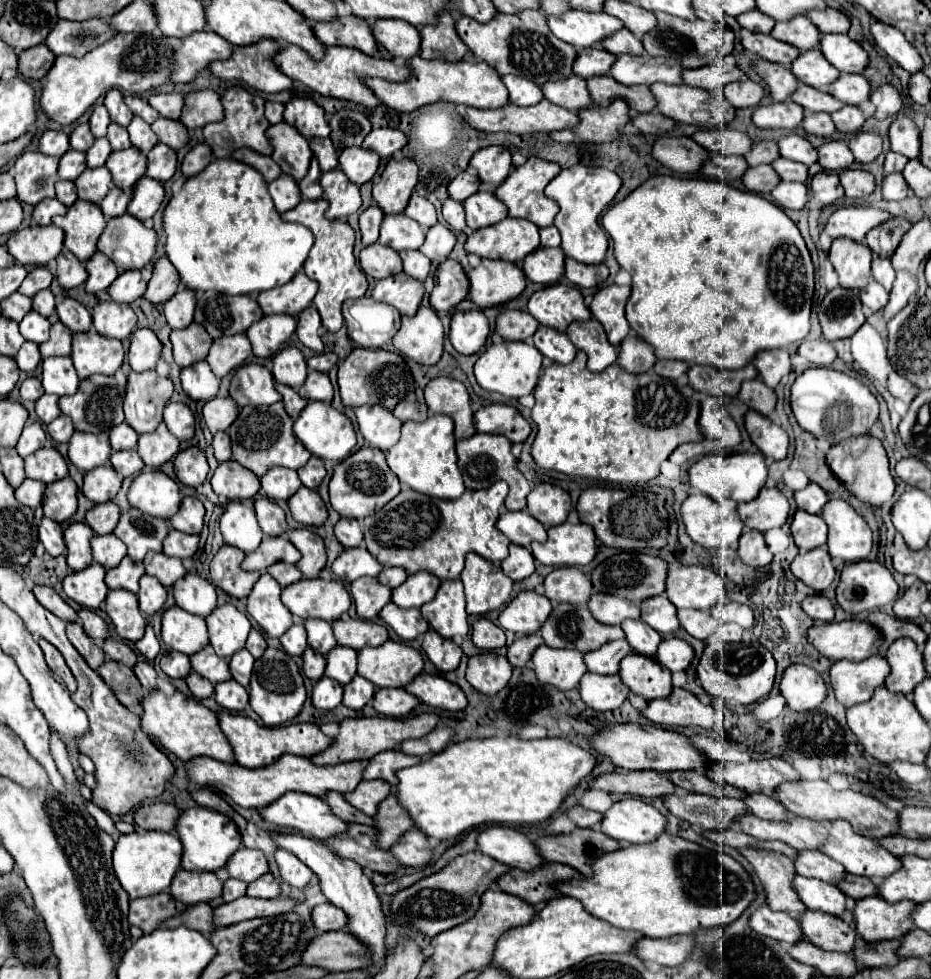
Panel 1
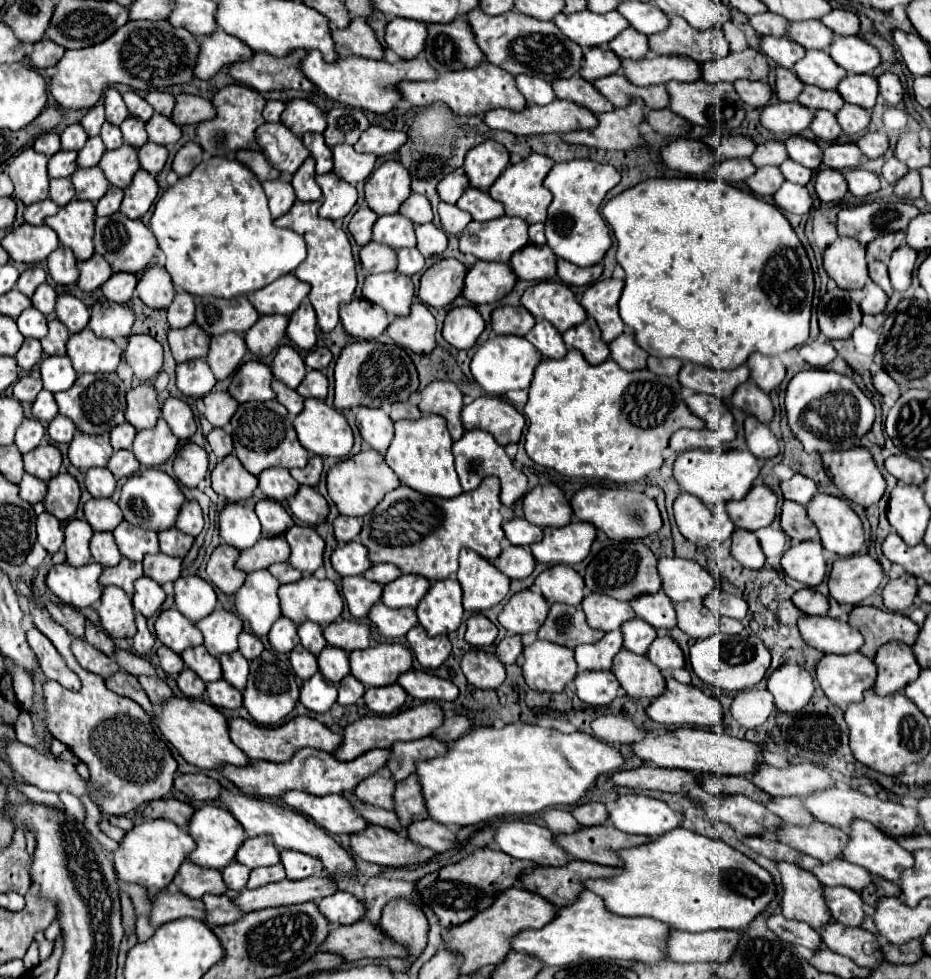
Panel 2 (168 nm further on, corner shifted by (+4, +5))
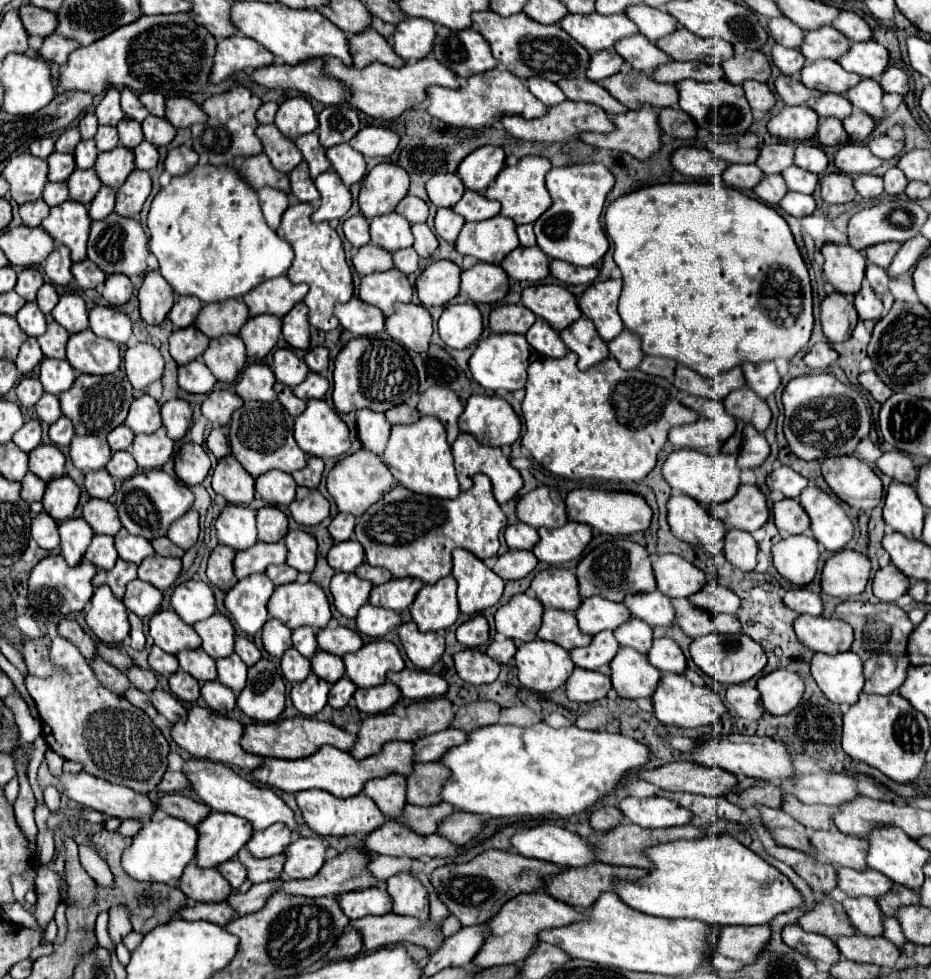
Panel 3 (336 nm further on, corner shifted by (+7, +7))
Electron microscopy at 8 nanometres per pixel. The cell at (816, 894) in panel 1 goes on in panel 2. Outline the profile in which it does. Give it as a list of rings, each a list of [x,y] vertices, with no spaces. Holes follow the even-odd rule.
[[[825,887],[825,899],[835,921],[849,927],[863,925],[865,909],[863,909],[861,895],[857,891],[849,887]]]

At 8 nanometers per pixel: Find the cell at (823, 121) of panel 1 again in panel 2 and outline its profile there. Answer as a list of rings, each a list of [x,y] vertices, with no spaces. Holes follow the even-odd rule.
[[[817,111],[817,117],[811,123],[811,131],[817,135],[817,139],[827,141],[827,143],[837,141],[843,133],[837,119],[835,119],[835,115],[829,113],[829,111]]]

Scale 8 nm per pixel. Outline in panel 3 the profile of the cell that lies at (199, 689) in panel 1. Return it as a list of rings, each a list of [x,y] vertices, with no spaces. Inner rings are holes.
[[[180,669],[170,677],[170,689],[184,703],[196,703],[196,699],[200,697],[200,683]]]

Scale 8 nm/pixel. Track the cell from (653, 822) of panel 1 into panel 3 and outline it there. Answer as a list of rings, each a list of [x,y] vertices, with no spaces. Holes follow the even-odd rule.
[[[626,797],[620,801],[618,809],[626,819],[630,819],[630,823],[640,825],[644,829],[676,827],[690,823],[690,811],[686,811],[682,805],[666,797],[646,797],[646,799]]]

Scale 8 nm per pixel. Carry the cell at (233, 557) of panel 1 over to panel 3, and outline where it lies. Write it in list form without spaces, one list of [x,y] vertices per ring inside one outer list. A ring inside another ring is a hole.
[[[218,545],[218,547],[212,551],[210,559],[208,559],[206,575],[208,575],[210,583],[214,583],[216,587],[220,587],[224,593],[238,583],[234,571],[232,571],[234,555],[236,555],[236,551],[230,549],[228,545]]]

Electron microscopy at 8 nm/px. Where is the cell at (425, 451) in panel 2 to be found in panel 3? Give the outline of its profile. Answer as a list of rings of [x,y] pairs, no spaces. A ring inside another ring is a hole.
[[[420,417],[412,425],[392,425],[386,451],[382,453],[382,461],[386,463],[394,479],[414,493],[442,499],[454,499],[460,493],[450,445],[446,441],[446,431],[442,423],[434,417]]]

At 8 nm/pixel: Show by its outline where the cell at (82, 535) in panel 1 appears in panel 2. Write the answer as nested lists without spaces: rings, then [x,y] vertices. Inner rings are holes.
[[[69,521],[65,525],[65,547],[67,547],[67,563],[73,567],[87,565],[91,561],[89,541],[93,537],[93,529],[87,521]]]

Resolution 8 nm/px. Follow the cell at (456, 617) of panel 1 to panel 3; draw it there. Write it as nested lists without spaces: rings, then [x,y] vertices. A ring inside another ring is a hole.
[[[448,575],[434,585],[424,585],[412,603],[410,613],[412,621],[424,633],[454,625],[460,613],[456,599],[456,579]]]

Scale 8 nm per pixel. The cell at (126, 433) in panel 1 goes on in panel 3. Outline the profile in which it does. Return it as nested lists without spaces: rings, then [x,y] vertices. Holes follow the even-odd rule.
[[[118,425],[108,435],[108,445],[112,451],[124,451],[132,445],[132,441],[134,441],[134,433],[126,425]]]

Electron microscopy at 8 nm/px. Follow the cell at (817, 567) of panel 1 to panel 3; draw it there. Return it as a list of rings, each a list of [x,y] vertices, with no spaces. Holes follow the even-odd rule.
[[[792,535],[772,547],[776,571],[794,585],[806,587],[818,571],[818,543],[810,535]]]

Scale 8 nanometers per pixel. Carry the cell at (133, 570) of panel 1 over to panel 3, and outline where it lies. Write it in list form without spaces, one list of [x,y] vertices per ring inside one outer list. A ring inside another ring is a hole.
[[[118,559],[114,569],[110,569],[110,571],[100,569],[100,571],[94,575],[92,585],[94,585],[94,587],[108,585],[108,587],[112,589],[112,593],[114,593],[118,599],[122,599],[122,597],[124,597],[124,591],[126,591],[126,585],[136,577],[136,569],[138,569],[138,565],[126,563],[124,559]]]

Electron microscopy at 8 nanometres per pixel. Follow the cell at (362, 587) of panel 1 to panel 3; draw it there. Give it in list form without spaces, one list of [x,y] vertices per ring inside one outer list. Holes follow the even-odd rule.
[[[336,573],[330,583],[330,593],[334,597],[336,609],[344,615],[354,619],[358,609],[368,603],[372,583],[366,579],[360,579],[356,573]]]

